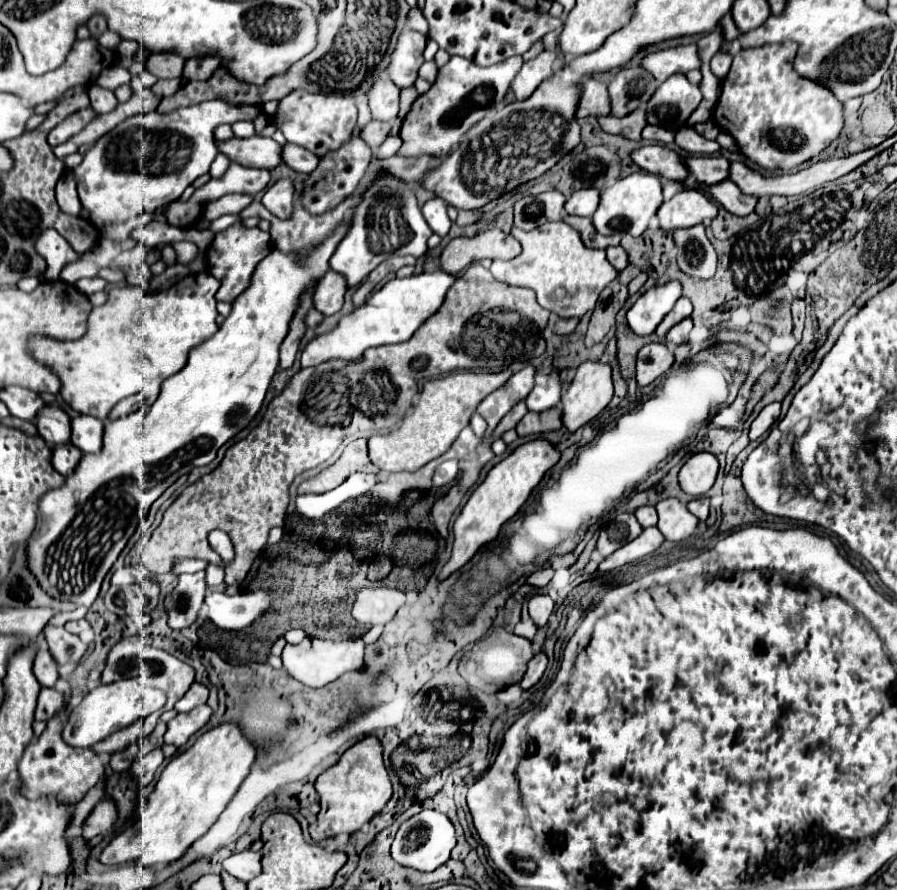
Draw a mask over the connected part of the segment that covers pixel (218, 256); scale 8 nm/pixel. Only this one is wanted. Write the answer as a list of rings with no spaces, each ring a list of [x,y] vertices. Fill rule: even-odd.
[[[234,224],[224,232],[218,232],[212,240],[206,256],[208,256],[208,270],[210,274],[220,282],[220,290],[216,292],[216,300],[234,302],[238,294],[246,290],[250,284],[250,276],[256,268],[256,264],[272,250],[270,246],[270,234],[262,232],[258,228],[242,228],[242,224]]]

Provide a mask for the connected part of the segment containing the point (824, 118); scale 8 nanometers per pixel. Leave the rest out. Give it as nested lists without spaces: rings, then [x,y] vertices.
[[[792,42],[734,54],[714,110],[714,122],[736,140],[742,154],[768,170],[792,170],[818,156],[838,136],[844,124],[842,104],[830,90],[798,78],[790,66],[792,60]]]

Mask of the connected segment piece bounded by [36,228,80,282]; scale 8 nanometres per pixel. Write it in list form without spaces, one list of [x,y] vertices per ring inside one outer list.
[[[48,228],[41,232],[36,242],[38,254],[46,260],[48,268],[44,272],[44,280],[52,282],[58,280],[60,270],[68,264],[80,258],[80,254],[70,246],[70,244],[55,229]]]

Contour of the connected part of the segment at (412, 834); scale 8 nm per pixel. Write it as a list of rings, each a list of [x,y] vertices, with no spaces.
[[[422,810],[420,814],[406,820],[400,830],[396,832],[396,838],[392,842],[392,858],[404,868],[414,868],[418,872],[432,872],[450,858],[450,850],[456,846],[456,834],[454,826],[448,820],[448,816],[436,812],[436,810]]]

